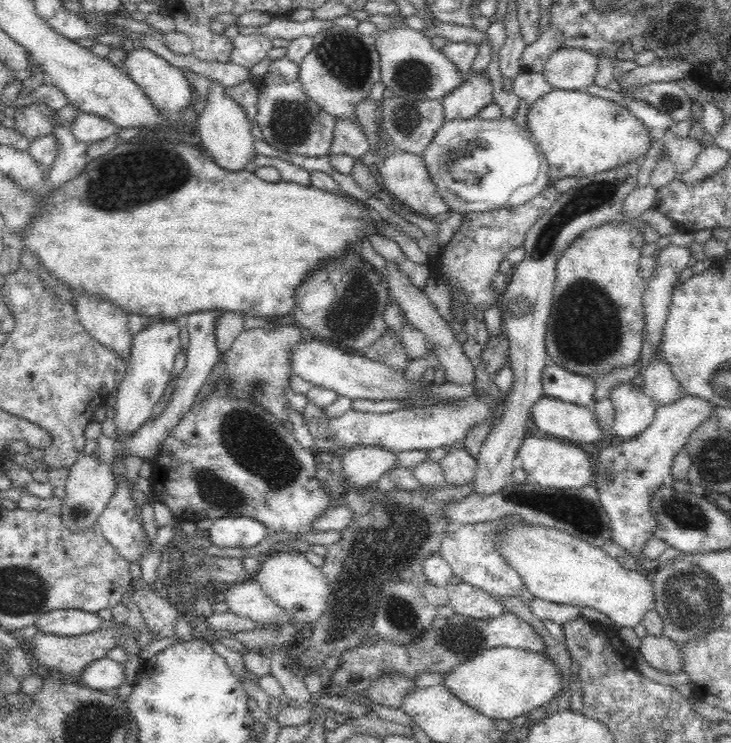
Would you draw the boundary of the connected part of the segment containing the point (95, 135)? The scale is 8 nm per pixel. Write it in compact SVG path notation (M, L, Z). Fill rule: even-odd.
M79 112L70 129L78 142L90 145L111 137L120 128L101 116Z

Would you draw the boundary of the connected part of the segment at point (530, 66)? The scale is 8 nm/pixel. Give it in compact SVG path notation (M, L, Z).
M548 24L540 32L538 40L523 50L520 56L522 71L543 72L546 60L562 47L564 47L563 36Z

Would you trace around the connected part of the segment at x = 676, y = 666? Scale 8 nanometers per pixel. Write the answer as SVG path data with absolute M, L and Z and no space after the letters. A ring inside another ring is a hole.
M647 634L641 640L642 646L638 651L646 660L648 666L660 670L660 672L670 672L670 674L681 671L683 662L680 655L680 644L663 636L650 636Z

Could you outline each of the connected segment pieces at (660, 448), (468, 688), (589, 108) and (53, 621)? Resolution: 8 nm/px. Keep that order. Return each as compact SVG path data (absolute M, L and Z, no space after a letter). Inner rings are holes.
M690 396L682 398L675 404L658 407L652 423L648 426L640 436L632 438L628 441L618 441L618 446L608 446L604 448L598 456L593 456L594 461L594 480L593 484L598 490L600 503L604 508L604 513L608 515L609 531L611 540L616 544L620 544L626 550L628 557L643 556L642 548L646 546L646 542L650 538L656 537L656 526L659 526L657 518L653 516L651 501L653 500L652 492L656 492L660 486L671 483L672 464L678 452L687 444L688 438L692 432L705 422L705 420L714 414L714 405L706 403L706 401ZM606 472L610 472L612 480L606 477Z
M503 647L484 650L454 670L448 670L442 683L462 702L494 720L512 720L534 712L556 700L563 686L558 667L543 653Z
M554 89L542 98L538 98L527 112L527 124L534 140L540 145L541 153L549 165L550 184L561 178L592 177L596 174L617 170L629 163L638 163L640 166L650 150L652 130L648 129L640 119L636 118L620 103L601 99L587 91L567 91Z
M52 610L42 612L34 624L39 632L73 637L78 634L90 634L103 627L102 619L98 613L85 610Z

